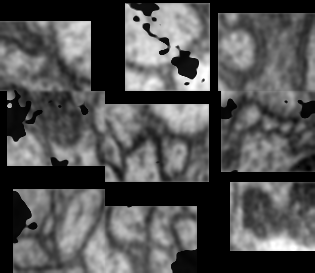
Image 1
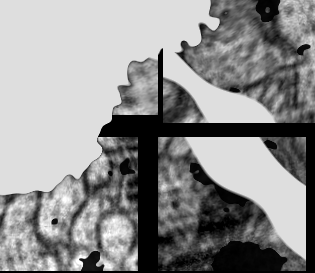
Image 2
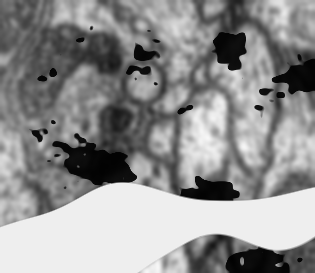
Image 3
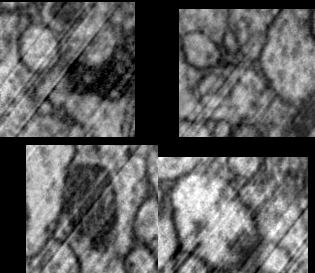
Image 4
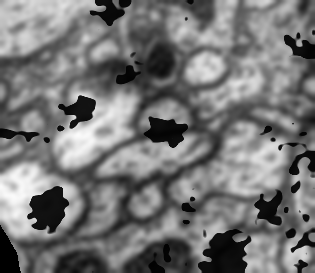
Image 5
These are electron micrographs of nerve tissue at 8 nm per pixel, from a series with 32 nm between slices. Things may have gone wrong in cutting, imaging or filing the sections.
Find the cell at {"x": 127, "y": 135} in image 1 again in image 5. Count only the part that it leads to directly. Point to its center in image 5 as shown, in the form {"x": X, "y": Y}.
{"x": 106, "y": 199}

